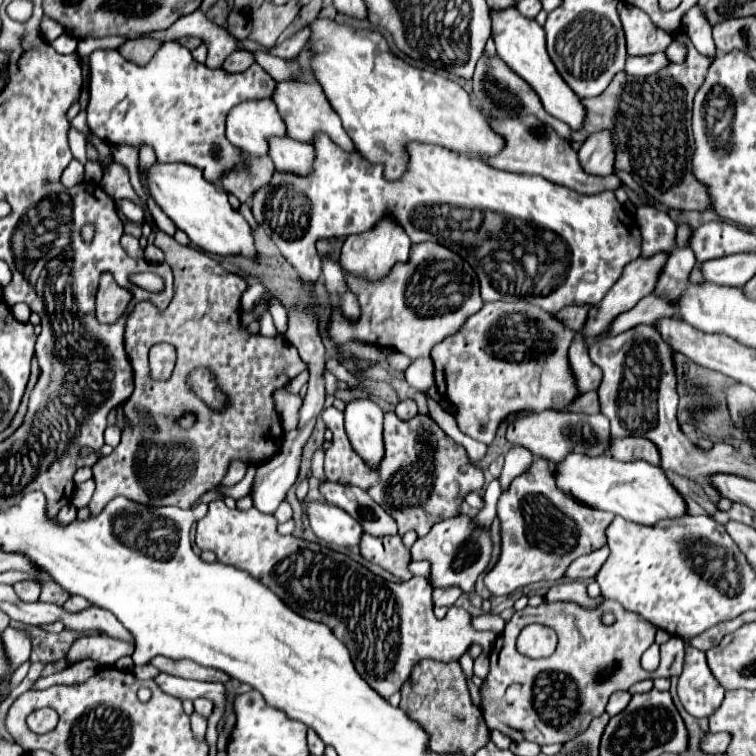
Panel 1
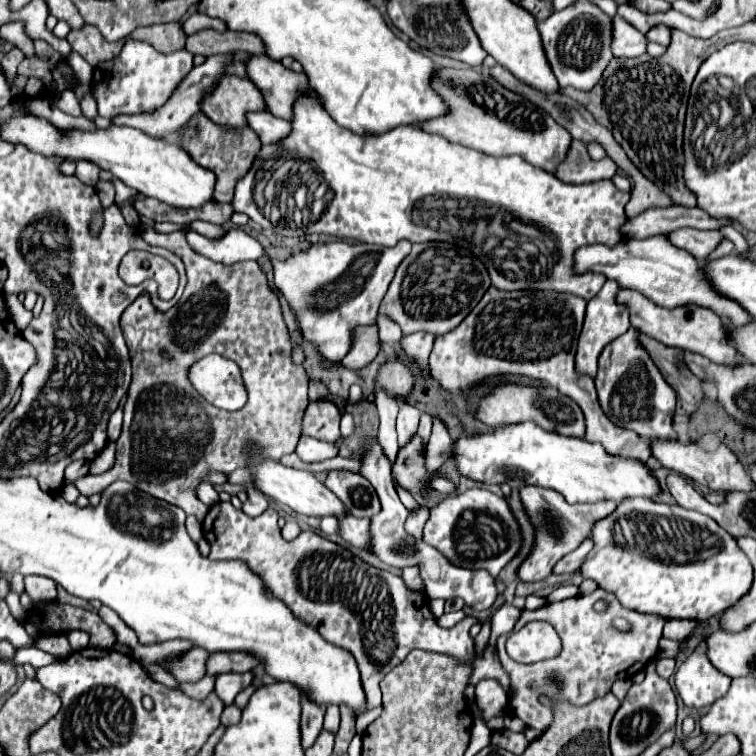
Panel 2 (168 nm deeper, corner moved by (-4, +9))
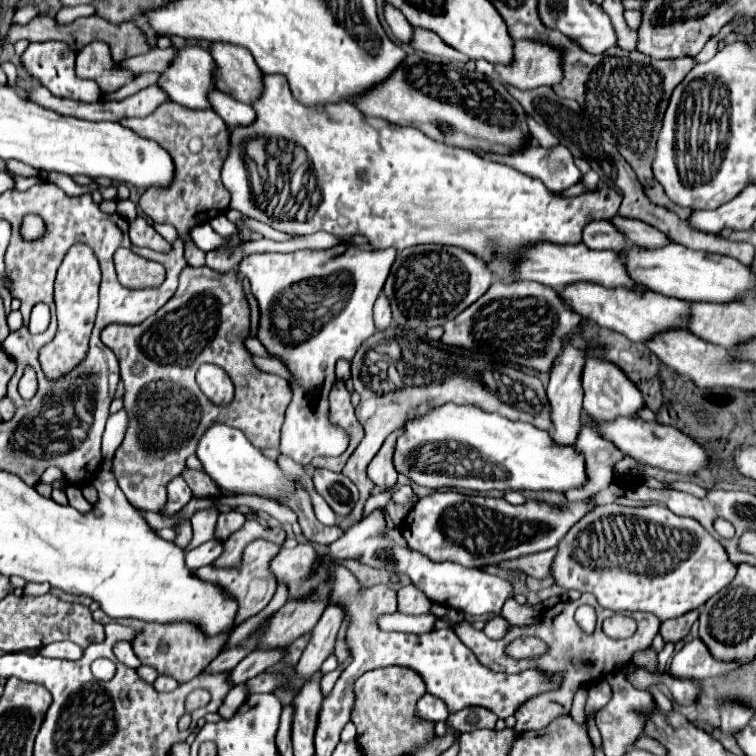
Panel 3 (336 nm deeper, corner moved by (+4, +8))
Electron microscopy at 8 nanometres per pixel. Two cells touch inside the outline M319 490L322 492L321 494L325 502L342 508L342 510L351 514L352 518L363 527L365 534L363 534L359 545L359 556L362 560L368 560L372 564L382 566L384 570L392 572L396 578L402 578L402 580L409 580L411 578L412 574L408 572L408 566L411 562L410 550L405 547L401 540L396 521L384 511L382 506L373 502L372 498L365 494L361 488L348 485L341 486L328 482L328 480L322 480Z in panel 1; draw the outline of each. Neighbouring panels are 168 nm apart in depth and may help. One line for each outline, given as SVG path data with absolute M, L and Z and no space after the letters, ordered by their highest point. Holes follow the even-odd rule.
M322 480L319 490L325 502L351 514L365 533L377 537L399 535L396 521L361 488Z
M363 534L360 541L359 556L372 564L382 566L392 572L396 578L409 580L412 574L408 572L411 562L410 550L405 547L400 535L377 537Z

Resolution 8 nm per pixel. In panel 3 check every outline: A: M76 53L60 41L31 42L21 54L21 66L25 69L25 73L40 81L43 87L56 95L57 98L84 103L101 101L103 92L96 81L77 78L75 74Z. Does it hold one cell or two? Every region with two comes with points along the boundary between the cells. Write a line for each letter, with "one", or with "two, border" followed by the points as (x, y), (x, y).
A: one

